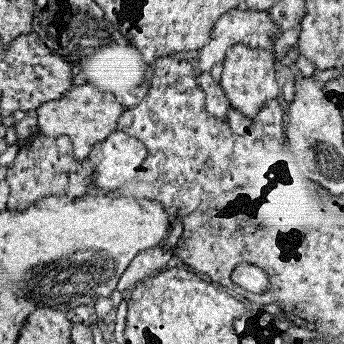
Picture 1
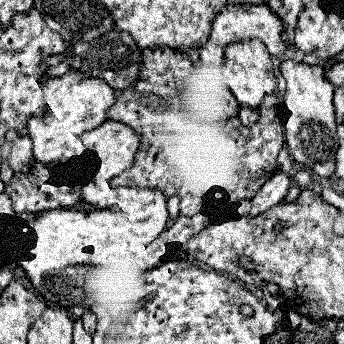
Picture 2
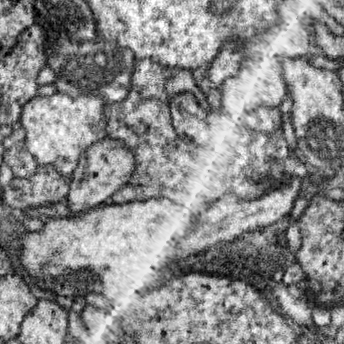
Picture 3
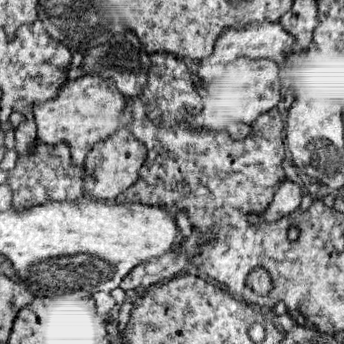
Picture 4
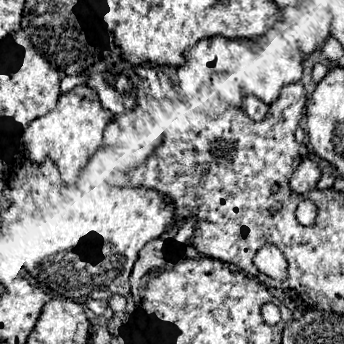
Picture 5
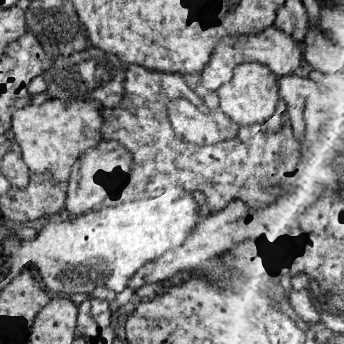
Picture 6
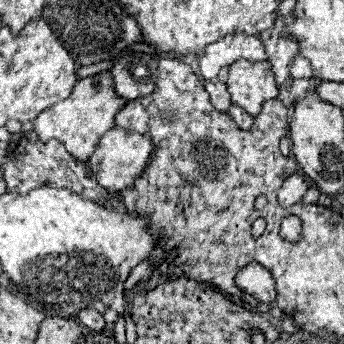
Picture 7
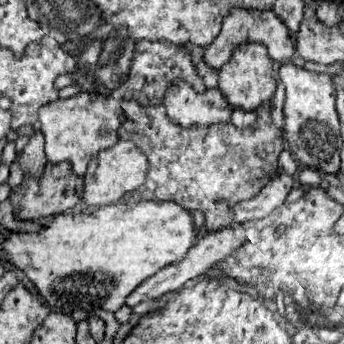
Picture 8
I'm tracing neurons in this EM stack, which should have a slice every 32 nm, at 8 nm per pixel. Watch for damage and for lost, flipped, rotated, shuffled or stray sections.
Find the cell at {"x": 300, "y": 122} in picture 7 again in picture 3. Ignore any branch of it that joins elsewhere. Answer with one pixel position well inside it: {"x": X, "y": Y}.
{"x": 323, "y": 133}

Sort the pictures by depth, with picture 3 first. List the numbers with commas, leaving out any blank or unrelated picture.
3, 6, 8, 2, 4, 1, 5, 7

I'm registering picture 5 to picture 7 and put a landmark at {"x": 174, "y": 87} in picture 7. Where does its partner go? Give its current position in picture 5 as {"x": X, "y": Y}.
{"x": 157, "y": 105}

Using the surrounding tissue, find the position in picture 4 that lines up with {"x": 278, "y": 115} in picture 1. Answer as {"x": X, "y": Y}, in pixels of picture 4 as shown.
{"x": 278, "y": 119}

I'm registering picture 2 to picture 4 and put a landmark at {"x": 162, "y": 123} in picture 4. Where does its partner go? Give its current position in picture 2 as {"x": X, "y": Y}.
{"x": 165, "y": 111}

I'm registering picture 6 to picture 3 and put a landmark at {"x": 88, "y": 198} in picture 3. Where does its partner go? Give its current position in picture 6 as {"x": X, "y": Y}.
{"x": 83, "y": 204}

